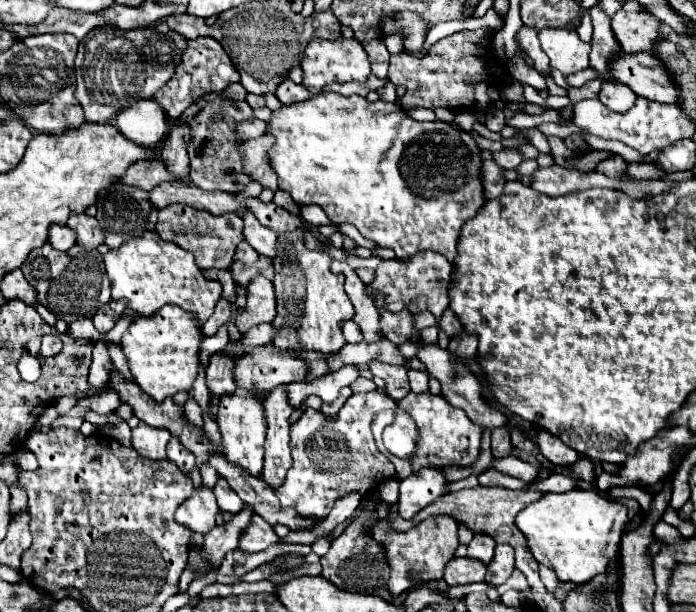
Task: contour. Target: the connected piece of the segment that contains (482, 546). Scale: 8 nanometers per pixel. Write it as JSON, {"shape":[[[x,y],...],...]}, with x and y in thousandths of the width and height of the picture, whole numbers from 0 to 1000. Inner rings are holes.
{"shape":[[[681,874],[681,881],[678,881],[675,891],[672,891],[670,910],[672,910],[672,913],[693,917],[695,923],[701,923],[701,920],[707,917],[710,894],[713,894],[713,887],[710,887],[707,881],[698,881],[698,874]]]}

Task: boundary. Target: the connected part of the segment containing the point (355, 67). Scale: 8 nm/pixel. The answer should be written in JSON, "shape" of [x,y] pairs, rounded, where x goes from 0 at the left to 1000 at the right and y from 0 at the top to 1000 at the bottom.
{"shape":[[[489,60],[483,67],[448,64],[437,83],[434,116],[437,116],[434,139],[448,155],[457,155],[457,152],[463,152],[463,142],[468,142],[474,136],[503,136],[503,132],[526,136],[526,129],[532,123],[532,103],[529,103],[529,90],[514,64],[497,64],[497,60]]]}

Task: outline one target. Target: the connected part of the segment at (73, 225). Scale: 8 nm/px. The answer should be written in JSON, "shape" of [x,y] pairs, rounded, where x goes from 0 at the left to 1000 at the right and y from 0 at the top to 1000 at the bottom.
{"shape":[[[103,348],[95,364],[103,377],[109,377],[109,397],[121,407],[138,407],[149,397],[149,384],[141,371],[141,361],[124,348]]]}

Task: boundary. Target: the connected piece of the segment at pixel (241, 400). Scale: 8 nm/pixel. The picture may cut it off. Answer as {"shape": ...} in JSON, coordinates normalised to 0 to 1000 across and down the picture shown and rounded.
{"shape":[[[336,639],[336,645],[325,645],[325,652],[313,662],[313,701],[319,711],[319,740],[328,757],[348,763],[356,776],[374,779],[379,760],[379,711],[382,711],[382,688],[379,688],[379,662],[368,652],[359,639]]]}

